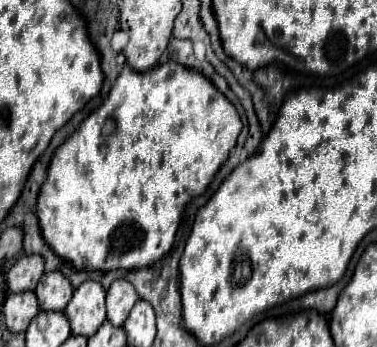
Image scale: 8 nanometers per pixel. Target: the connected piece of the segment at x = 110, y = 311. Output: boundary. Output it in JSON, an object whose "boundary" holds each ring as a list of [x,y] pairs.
{"boundary":[[[115,280],[111,284],[111,288],[107,290],[107,320],[113,326],[121,326],[125,322],[125,318],[129,316],[129,310],[133,308],[133,304],[139,300],[137,292],[133,290],[133,284],[127,280]]]}

